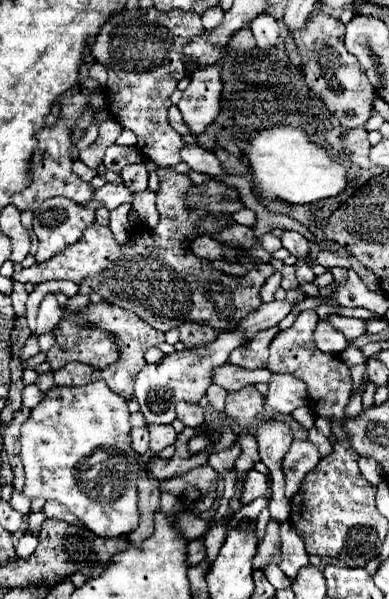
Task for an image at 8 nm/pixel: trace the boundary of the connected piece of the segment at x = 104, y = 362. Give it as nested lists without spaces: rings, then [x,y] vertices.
[[[61,320],[53,330],[57,342],[47,352],[51,372],[57,372],[69,362],[89,364],[93,368],[105,368],[117,360],[115,338],[95,326],[75,326]]]

